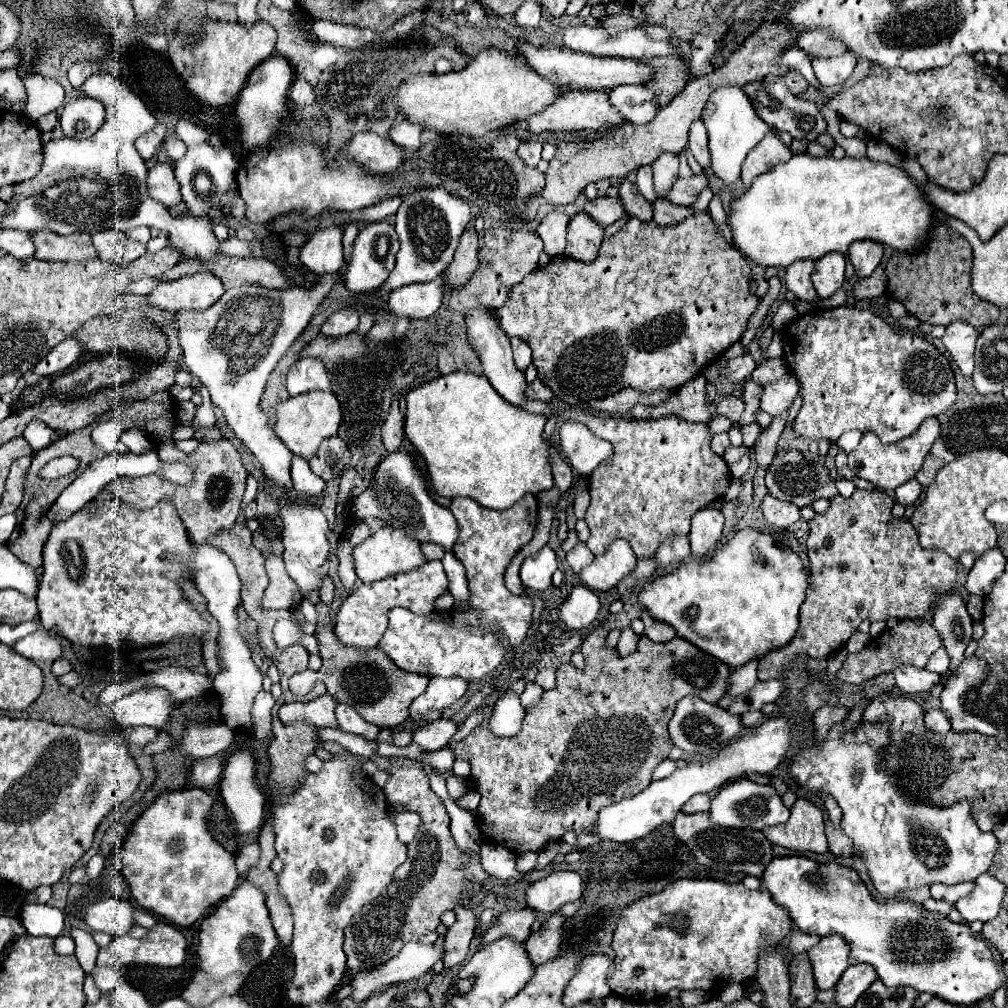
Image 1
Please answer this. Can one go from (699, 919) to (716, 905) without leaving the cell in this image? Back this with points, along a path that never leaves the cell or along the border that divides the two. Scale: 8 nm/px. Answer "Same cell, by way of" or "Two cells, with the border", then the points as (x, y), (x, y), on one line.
Same cell, by way of (710, 917)

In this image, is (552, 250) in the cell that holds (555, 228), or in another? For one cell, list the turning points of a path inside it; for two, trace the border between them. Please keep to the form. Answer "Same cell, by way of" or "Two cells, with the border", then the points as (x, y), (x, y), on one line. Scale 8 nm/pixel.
Same cell, by way of (552, 246)

